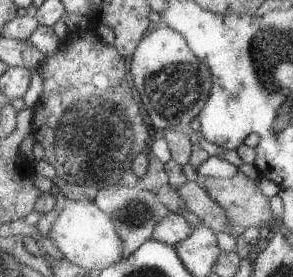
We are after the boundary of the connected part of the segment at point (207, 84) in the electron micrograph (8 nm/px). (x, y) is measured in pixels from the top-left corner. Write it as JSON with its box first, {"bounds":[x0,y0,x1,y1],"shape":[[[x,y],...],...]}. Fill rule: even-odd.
{"bounds":[131,23,213,132],"shape":[[[162,23],[159,24],[141,40],[131,63],[133,83],[136,90],[143,96],[144,108],[148,112],[153,129],[161,128],[166,132],[166,128],[177,126],[179,123],[186,125],[191,120],[198,118],[199,113],[206,107],[207,100],[211,96],[211,90],[213,90],[211,69],[203,60],[199,60],[199,57],[195,56],[183,33]]]}

